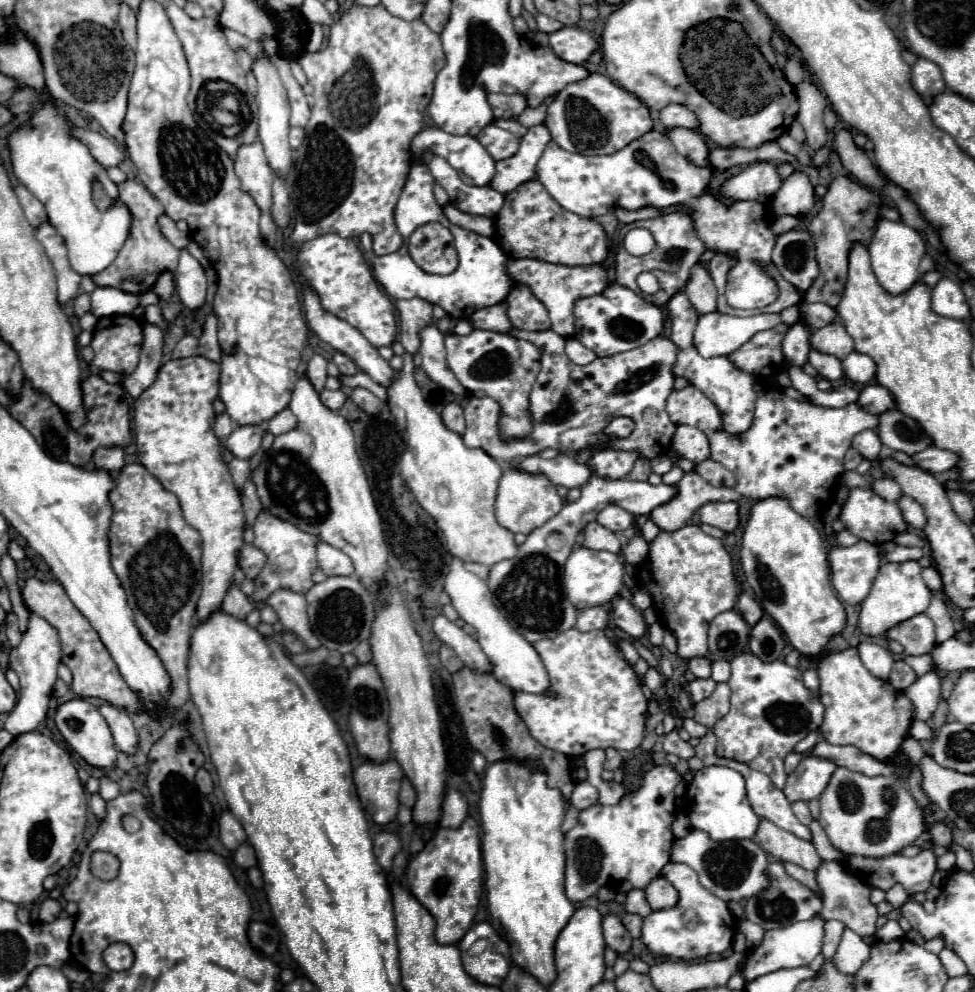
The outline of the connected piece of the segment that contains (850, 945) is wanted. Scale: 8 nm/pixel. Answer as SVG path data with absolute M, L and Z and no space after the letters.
M845 928L837 952L831 958L835 968L841 974L855 974L867 958L869 958L869 944L859 934Z

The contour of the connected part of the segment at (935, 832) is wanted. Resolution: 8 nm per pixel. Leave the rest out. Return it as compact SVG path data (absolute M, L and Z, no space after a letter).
M933 822L927 832L931 834L931 840L939 846L947 846L953 842L953 828L947 822Z

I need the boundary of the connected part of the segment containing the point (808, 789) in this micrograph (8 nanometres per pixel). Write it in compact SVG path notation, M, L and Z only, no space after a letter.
M807 754L799 762L795 772L789 774L783 794L787 796L789 802L797 802L797 800L807 802L807 800L819 798L831 778L831 774L835 772L835 768L837 766L831 760L815 756L815 754Z

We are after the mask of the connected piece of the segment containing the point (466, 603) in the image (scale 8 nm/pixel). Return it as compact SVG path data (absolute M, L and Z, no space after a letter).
M453 558L449 564L449 572L445 576L443 588L449 594L451 604L459 612L459 616L477 630L477 642L483 648L483 652L487 654L489 664L493 666L491 674L499 682L507 684L511 690L523 690L523 692L533 692L533 694L545 692L545 688L549 686L549 678L547 678L547 672L545 672L545 666L543 666L539 654L515 628L509 626L505 616L501 612L497 612L497 608L491 600L487 582L481 580L479 576L475 576L473 572L467 572L459 558Z

